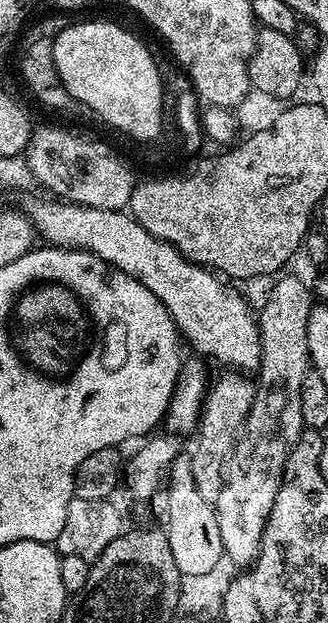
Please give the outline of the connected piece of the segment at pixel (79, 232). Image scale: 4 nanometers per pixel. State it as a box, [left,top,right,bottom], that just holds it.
[23,197,261,371]

